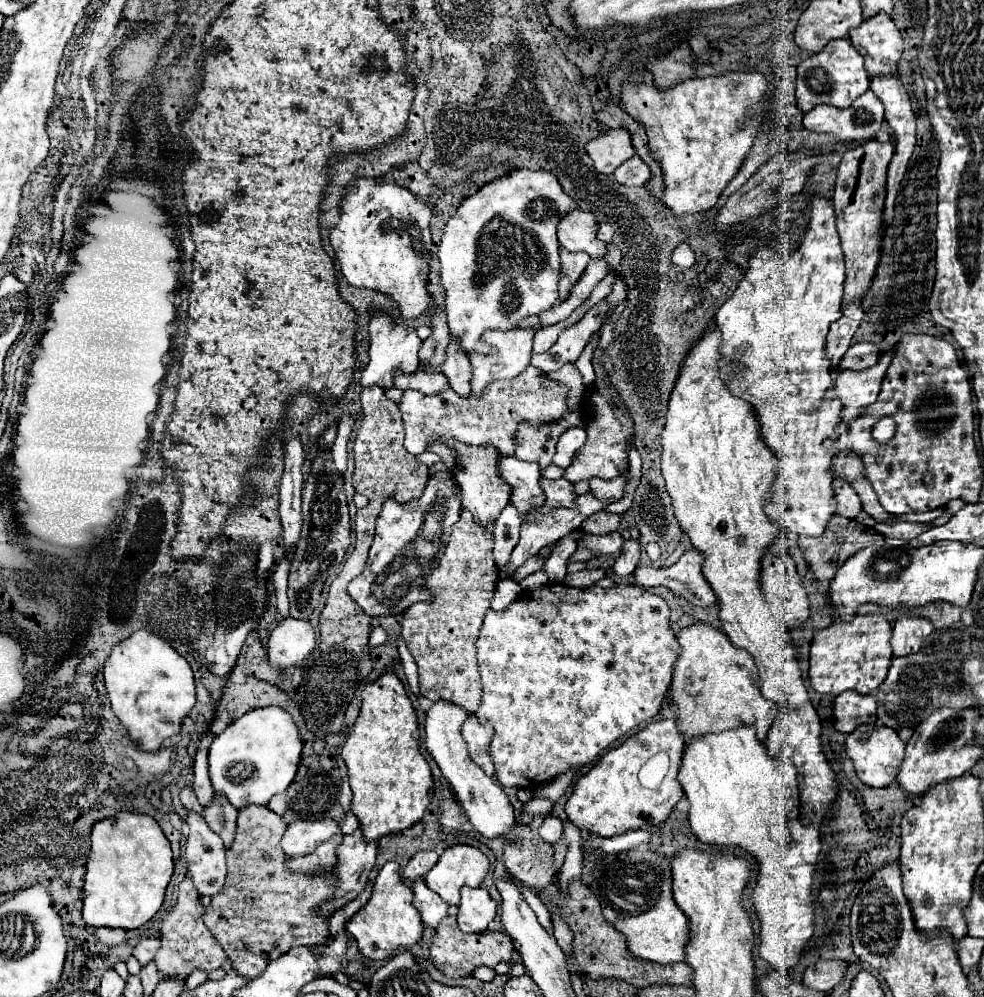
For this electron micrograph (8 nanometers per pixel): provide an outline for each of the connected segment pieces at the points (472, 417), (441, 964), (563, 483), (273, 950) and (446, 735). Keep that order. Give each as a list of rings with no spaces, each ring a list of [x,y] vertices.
[[[527,366],[527,370],[517,380],[495,380],[485,388],[481,396],[459,396],[451,388],[437,394],[403,390],[403,398],[397,406],[403,416],[405,448],[411,454],[421,454],[427,450],[427,444],[431,440],[439,442],[441,438],[455,438],[475,446],[493,444],[501,454],[513,454],[513,436],[517,426],[525,420],[535,426],[557,420],[563,412],[567,412],[565,394],[567,388],[563,388],[561,384],[545,382],[545,374],[533,366]]]
[[[447,916],[443,922],[439,922],[437,932],[433,936],[431,948],[429,948],[429,958],[437,970],[441,970],[449,978],[463,978],[471,976],[477,966],[487,966],[495,968],[499,962],[509,962],[513,956],[513,940],[505,932],[483,932],[483,934],[465,934],[459,930],[455,918]]]
[[[541,478],[539,486],[545,492],[545,504],[539,506],[541,514],[547,514],[551,508],[557,508],[557,506],[573,506],[575,504],[573,484],[569,480],[565,480],[565,478],[555,478],[555,480]]]
[[[253,804],[239,810],[237,836],[233,846],[227,850],[227,882],[223,884],[223,890],[215,894],[215,898],[211,898],[211,904],[205,908],[205,916],[203,916],[205,926],[225,950],[233,970],[247,980],[253,980],[259,974],[263,974],[267,964],[287,954],[287,950],[295,946],[315,946],[323,942],[323,938],[327,938],[329,934],[327,918],[319,916],[315,908],[333,894],[335,876],[331,872],[317,872],[313,876],[301,876],[289,872],[285,868],[283,850],[279,848],[279,840],[285,828],[287,824],[283,822],[283,818],[279,818],[267,806]]]
[[[443,700],[435,702],[427,712],[425,744],[427,744],[429,754],[441,768],[443,776],[453,786],[459,802],[467,810],[473,830],[485,838],[497,838],[497,836],[509,834],[515,828],[513,806],[511,806],[507,794],[503,792],[503,788],[499,784],[495,784],[489,776],[485,776],[485,772],[471,760],[467,744],[463,742],[463,736],[461,736],[461,724],[465,722],[465,718],[467,718],[467,712],[461,706],[455,706],[451,702],[443,702]]]

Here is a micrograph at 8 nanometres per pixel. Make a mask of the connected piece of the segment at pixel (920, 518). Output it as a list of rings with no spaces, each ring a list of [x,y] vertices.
[[[943,506],[943,508],[937,508],[937,510],[933,510],[933,512],[927,512],[927,514],[903,514],[901,518],[907,518],[909,522],[933,522],[933,520],[939,518],[945,510],[947,510],[947,508]]]

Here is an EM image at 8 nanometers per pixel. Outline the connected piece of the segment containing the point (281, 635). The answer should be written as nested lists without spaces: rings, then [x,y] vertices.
[[[285,618],[271,634],[267,642],[269,662],[275,668],[287,670],[305,660],[315,648],[315,630],[309,620]]]

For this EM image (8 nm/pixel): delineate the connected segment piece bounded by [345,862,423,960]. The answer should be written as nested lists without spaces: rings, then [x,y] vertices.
[[[387,862],[373,884],[371,900],[345,924],[345,930],[357,940],[361,954],[369,960],[387,960],[393,950],[409,948],[423,936],[423,920],[413,906],[413,890],[403,884],[399,876],[399,864]]]

